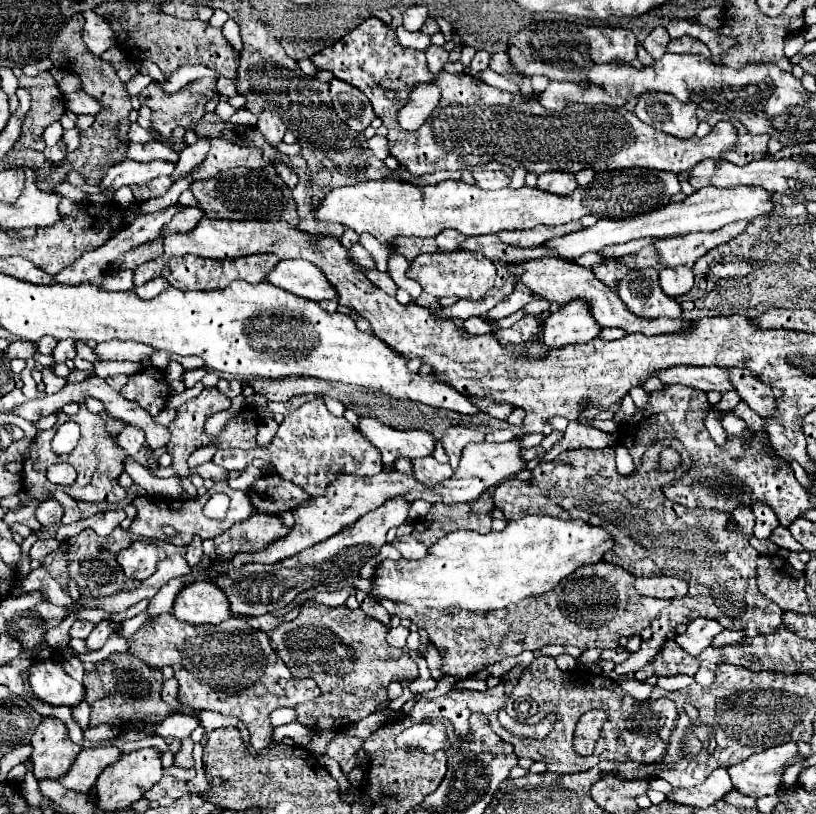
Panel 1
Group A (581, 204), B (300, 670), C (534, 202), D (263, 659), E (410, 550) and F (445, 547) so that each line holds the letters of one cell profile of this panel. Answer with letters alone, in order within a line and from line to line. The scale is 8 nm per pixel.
A C
B
D
E
F

